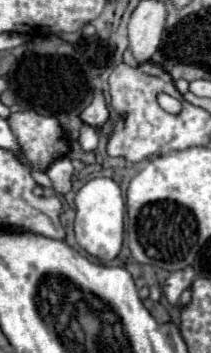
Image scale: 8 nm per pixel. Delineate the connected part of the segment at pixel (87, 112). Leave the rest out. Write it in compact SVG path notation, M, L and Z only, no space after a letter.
M94 89L94 97L90 101L90 105L80 113L80 119L90 125L92 129L96 129L100 133L102 125L110 119L110 111L106 107L106 101L104 101L104 93L102 89Z

